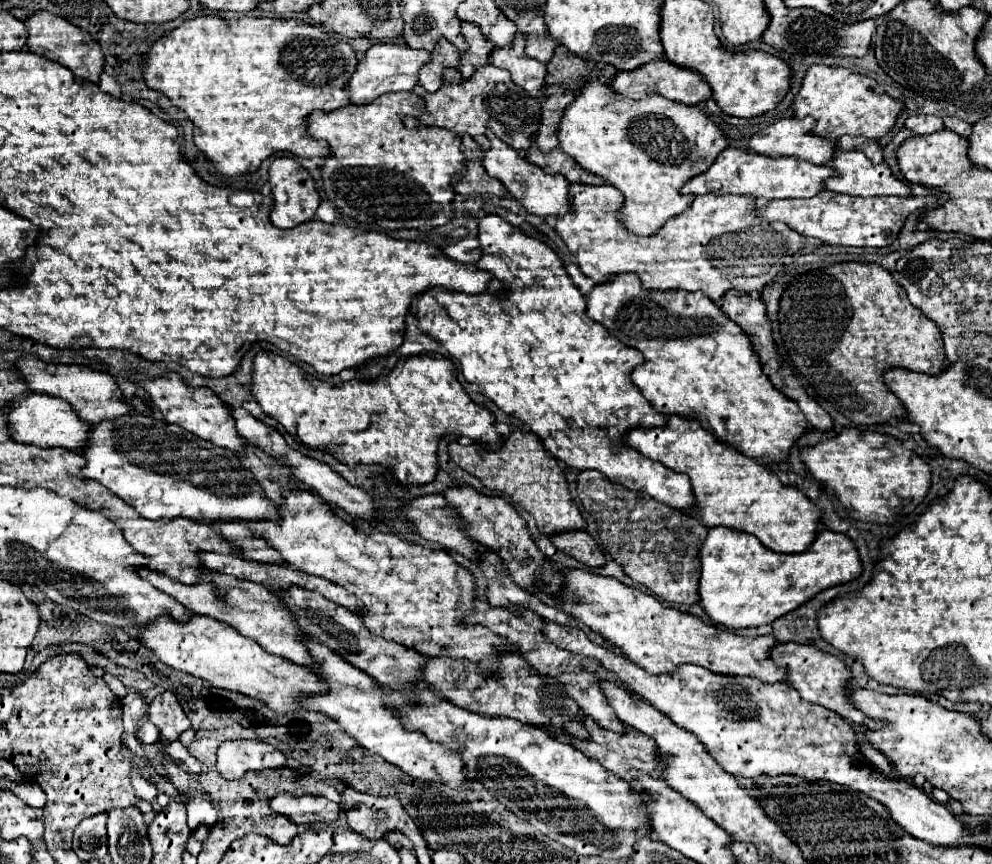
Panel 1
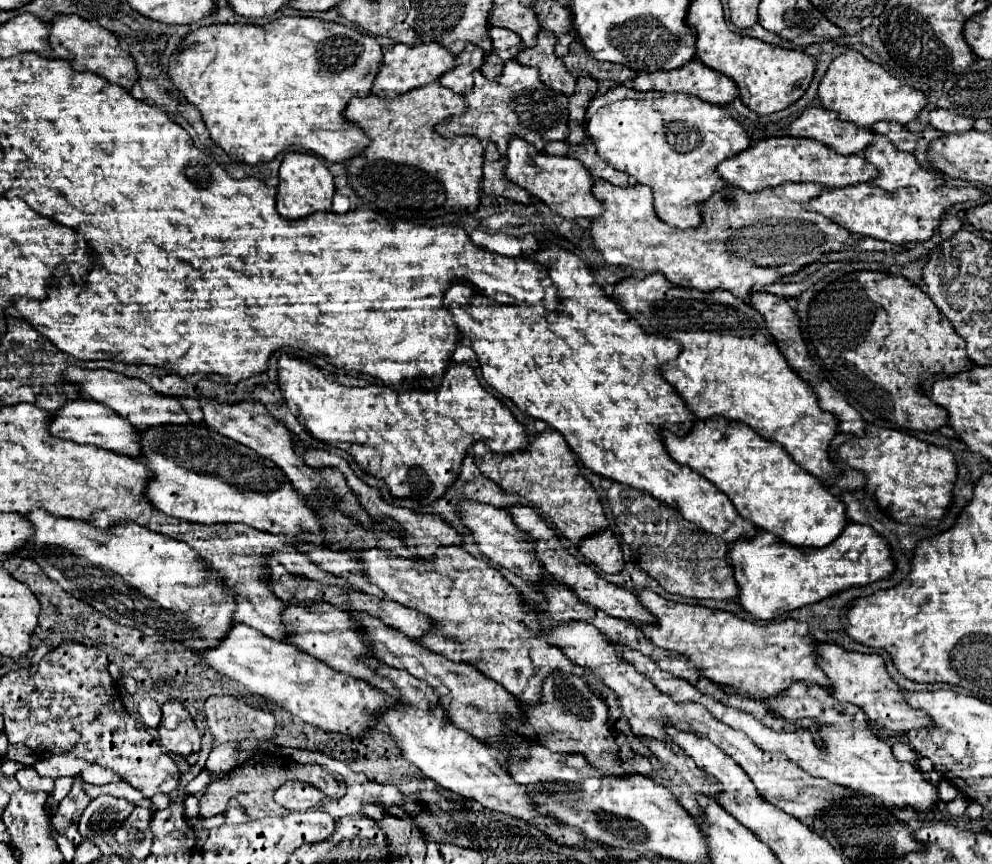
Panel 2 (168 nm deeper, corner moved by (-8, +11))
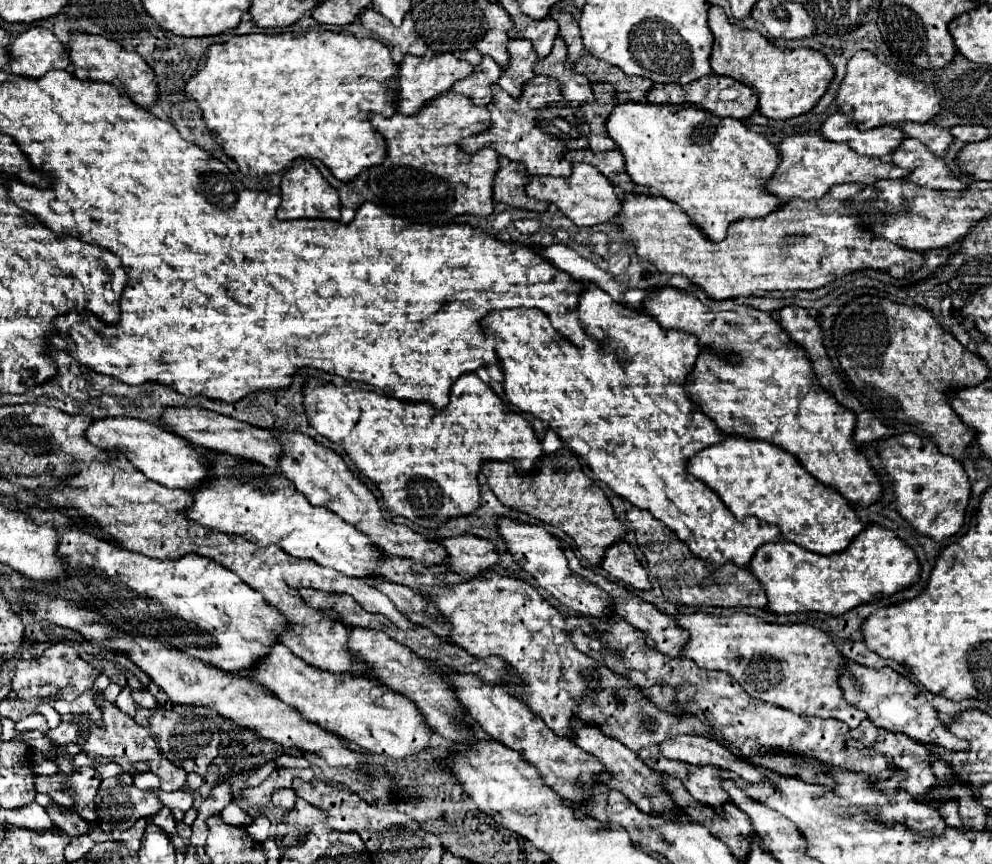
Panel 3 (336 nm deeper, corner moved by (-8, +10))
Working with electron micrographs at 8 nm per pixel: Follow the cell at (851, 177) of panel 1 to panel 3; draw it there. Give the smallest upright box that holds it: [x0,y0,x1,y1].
[891,138,967,190]

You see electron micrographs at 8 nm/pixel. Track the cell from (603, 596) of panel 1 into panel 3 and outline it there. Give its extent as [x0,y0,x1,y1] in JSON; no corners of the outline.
[675,612,867,728]

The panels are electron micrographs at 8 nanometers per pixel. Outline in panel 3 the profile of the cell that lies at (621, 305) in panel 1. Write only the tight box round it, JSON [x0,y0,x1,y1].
[643,286,881,506]

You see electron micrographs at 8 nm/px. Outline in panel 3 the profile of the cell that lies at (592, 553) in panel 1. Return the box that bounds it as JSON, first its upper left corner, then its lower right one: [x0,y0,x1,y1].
[601,542,651,590]

